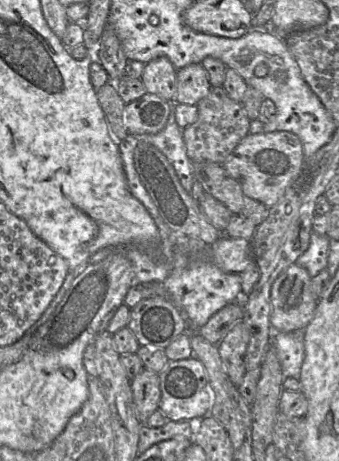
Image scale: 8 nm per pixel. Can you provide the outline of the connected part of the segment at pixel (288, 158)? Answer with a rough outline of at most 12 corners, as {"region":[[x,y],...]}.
{"region":[[247,134],[222,165],[270,208],[304,159],[296,134]]}

